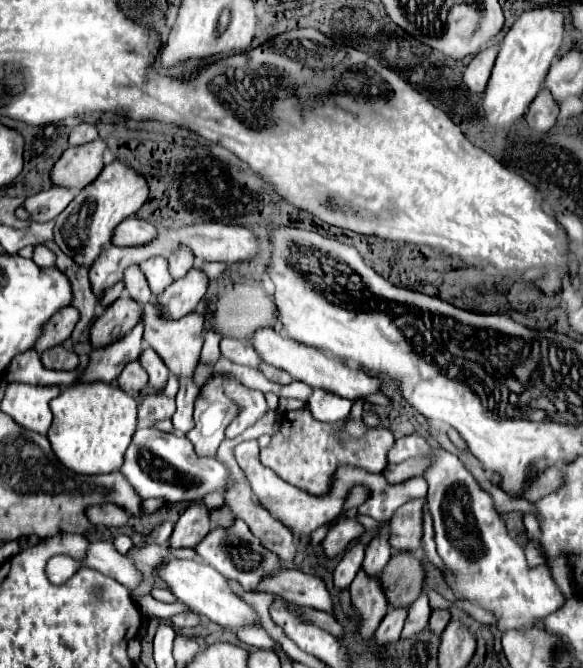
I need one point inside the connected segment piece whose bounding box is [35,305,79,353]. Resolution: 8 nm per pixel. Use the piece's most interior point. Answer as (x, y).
(60, 326)

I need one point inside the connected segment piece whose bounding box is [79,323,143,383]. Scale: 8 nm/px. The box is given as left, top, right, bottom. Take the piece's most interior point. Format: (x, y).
(106, 364)

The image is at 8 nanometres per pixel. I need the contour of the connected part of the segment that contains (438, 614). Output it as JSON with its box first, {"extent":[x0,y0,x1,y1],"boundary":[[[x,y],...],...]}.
{"extent":[429,609,451,633],"boundary":[[[433,609],[431,613],[431,619],[429,619],[429,627],[435,631],[435,633],[443,633],[447,623],[451,619],[451,613],[449,609]]]}

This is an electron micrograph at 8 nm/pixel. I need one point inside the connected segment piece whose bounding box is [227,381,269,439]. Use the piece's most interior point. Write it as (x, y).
(253, 406)

